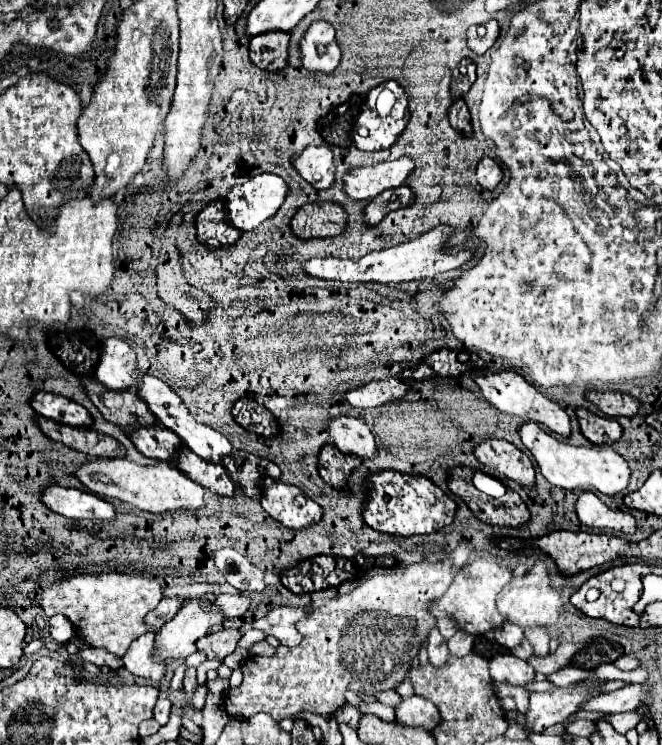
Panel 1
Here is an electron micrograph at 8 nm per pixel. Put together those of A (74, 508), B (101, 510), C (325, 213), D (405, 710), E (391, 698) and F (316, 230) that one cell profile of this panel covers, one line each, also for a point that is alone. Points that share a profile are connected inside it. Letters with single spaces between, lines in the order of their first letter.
A B
C F
D
E

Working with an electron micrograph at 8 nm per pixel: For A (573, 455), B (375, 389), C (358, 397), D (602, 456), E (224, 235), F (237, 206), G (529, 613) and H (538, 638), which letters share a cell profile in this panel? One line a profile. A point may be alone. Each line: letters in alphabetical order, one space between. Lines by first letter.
A D
B C
E
F
G
H

